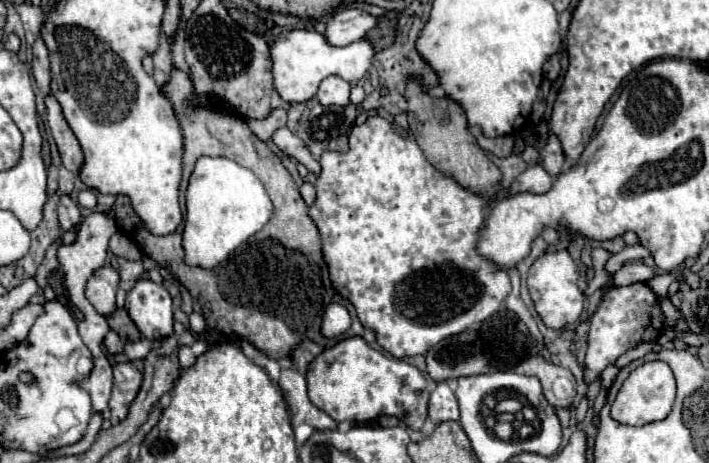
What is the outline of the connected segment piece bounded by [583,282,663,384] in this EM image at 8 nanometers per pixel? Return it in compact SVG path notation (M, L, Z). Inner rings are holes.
M631 284L631 286L615 286L607 292L603 302L599 304L597 312L591 318L589 330L589 346L585 356L585 384L591 384L601 376L601 372L613 364L625 350L641 344L641 342L655 342L661 330L663 314L653 290L645 284Z

